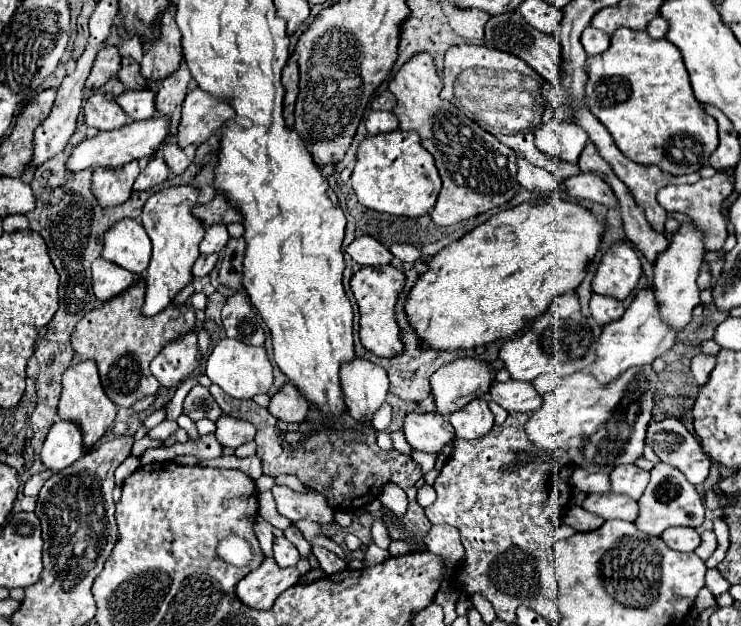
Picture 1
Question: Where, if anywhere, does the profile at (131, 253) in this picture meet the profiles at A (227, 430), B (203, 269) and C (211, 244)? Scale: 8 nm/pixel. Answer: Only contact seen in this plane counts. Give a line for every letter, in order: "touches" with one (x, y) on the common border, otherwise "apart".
A: apart
B: apart
C: apart

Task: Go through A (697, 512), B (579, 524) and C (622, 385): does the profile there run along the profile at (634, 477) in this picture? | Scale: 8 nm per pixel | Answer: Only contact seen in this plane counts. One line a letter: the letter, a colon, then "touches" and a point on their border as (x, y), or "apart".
A: touches (646, 486)
B: apart
C: touches (621, 464)

